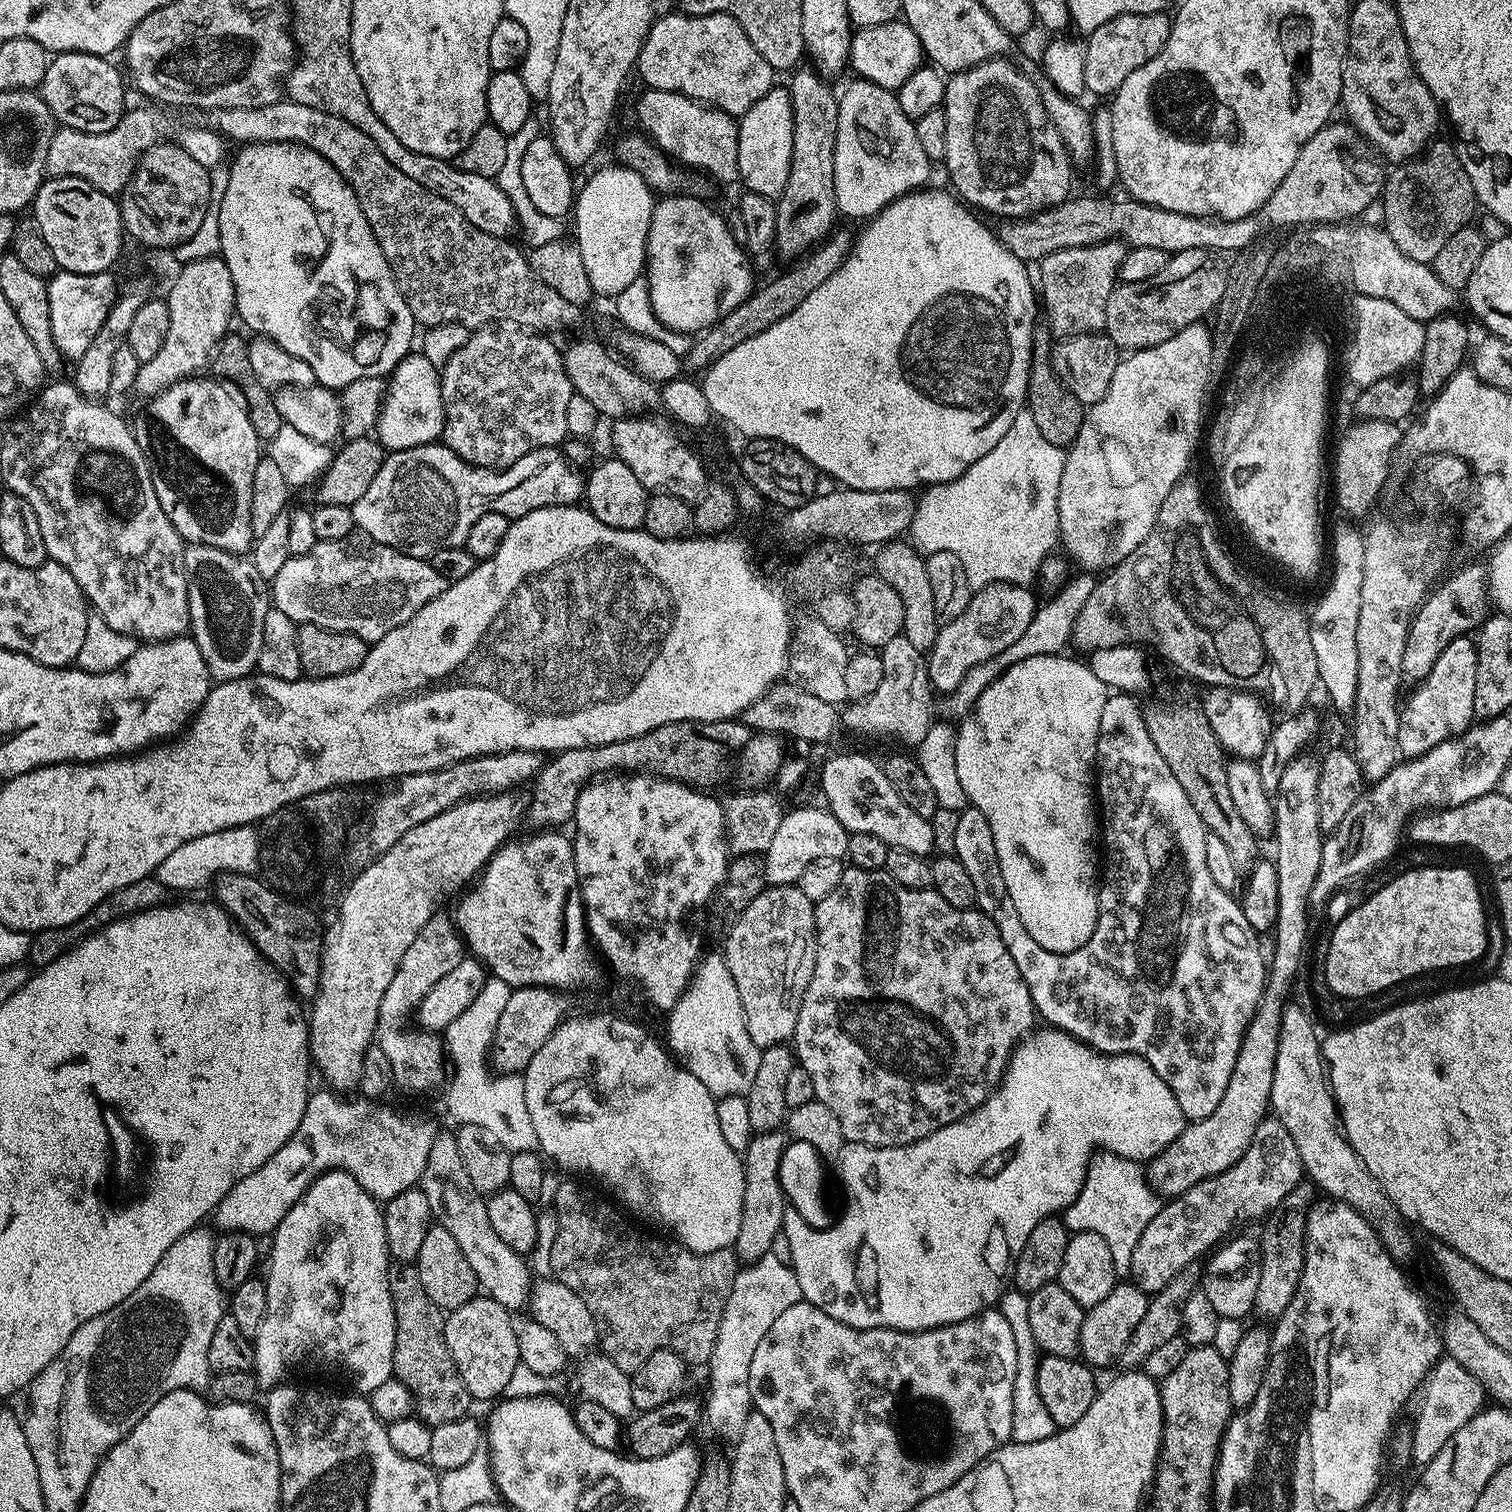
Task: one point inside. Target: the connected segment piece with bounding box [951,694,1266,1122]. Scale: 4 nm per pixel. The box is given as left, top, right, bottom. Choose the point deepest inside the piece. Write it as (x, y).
(1173, 973)

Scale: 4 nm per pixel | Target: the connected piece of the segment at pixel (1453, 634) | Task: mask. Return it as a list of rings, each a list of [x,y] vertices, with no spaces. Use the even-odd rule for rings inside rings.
[[[1483,563],[1468,564],[1446,580],[1429,591],[1424,603],[1416,609],[1416,615],[1412,618],[1406,638],[1406,654],[1402,654],[1405,681],[1424,680],[1426,674],[1430,674],[1434,662],[1438,662],[1438,654],[1442,654],[1442,650],[1446,650],[1446,646],[1450,646],[1454,638],[1475,633],[1490,615],[1488,570]]]

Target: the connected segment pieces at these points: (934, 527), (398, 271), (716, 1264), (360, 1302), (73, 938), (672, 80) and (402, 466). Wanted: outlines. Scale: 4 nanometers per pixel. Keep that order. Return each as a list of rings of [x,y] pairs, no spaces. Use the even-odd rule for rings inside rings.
[[[1027,410],[1014,418],[1014,426],[1006,430],[1002,442],[990,450],[974,466],[970,466],[957,479],[948,484],[934,484],[923,489],[916,502],[914,522],[910,529],[910,543],[917,552],[949,552],[962,561],[966,582],[973,590],[991,584],[1031,585],[1036,571],[1044,559],[1058,548],[1060,523],[1058,522],[1058,494],[1062,486],[1065,449],[1054,446],[1042,438],[1042,430],[1034,422],[1034,414]]]
[[[287,98],[257,108],[214,108],[207,116],[207,127],[229,141],[237,140],[240,146],[282,142],[301,144],[322,154],[322,158],[326,158],[326,162],[330,162],[330,166],[334,166],[334,170],[338,170],[338,174],[342,174],[342,178],[354,190],[358,206],[362,206],[362,214],[366,214],[366,222],[370,222],[374,238],[378,238],[378,246],[382,246],[382,254],[386,254],[395,284],[421,327],[429,329],[458,322],[468,329],[480,330],[498,322],[510,322],[512,324],[509,325],[516,328],[538,334],[553,334],[579,324],[581,305],[566,302],[553,287],[537,279],[523,249],[521,252],[505,237],[481,231],[452,202],[426,190],[414,178],[398,170],[398,166],[394,166],[394,162],[390,162],[390,158],[386,158],[386,154],[382,154],[382,150],[378,150],[378,146],[374,146],[374,142],[370,142],[362,130],[358,130],[358,126],[334,114],[314,110],[314,106],[302,106]]]
[[[562,1185],[556,1192],[556,1237],[548,1248],[551,1275],[570,1286],[570,1290],[586,1302],[594,1318],[599,1351],[612,1359],[618,1370],[629,1374],[637,1372],[642,1362],[658,1350],[678,1354],[689,1366],[707,1365],[718,1337],[723,1307],[738,1271],[735,1251],[723,1248],[713,1252],[691,1252],[671,1239],[647,1236],[632,1224],[627,1224],[606,1201],[599,1200],[592,1192],[584,1192],[582,1185]]]
[[[329,1171],[323,1172],[305,1193],[292,1206],[289,1212],[282,1218],[280,1225],[271,1233],[272,1257],[268,1260],[268,1276],[266,1275],[266,1306],[268,1313],[262,1318],[262,1326],[254,1337],[256,1345],[256,1367],[254,1375],[257,1385],[267,1390],[276,1387],[285,1379],[284,1376],[291,1370],[292,1364],[329,1364],[340,1372],[345,1372],[352,1379],[351,1387],[360,1394],[371,1394],[376,1387],[382,1386],[382,1382],[393,1379],[392,1359],[394,1358],[394,1334],[396,1333],[396,1315],[394,1314],[394,1302],[388,1289],[388,1266],[390,1257],[388,1243],[386,1242],[386,1230],[384,1229],[384,1213],[378,1201],[366,1192],[354,1180],[348,1172]]]
[[[155,875],[142,878],[138,882],[130,882],[130,886],[122,886],[122,890],[114,890],[114,894],[110,894],[105,900],[98,902],[98,906],[94,906],[94,910],[90,910],[90,914],[83,916],[78,922],[74,922],[70,926],[54,926],[50,930],[35,933],[28,945],[27,959],[33,960],[37,969],[42,969],[58,959],[63,952],[76,947],[80,941],[85,940],[100,928],[105,928],[115,920],[121,920],[151,908],[159,908],[169,899],[169,896],[169,889],[164,888],[162,882],[156,880]]]
[[[679,10],[669,11],[664,17],[653,19],[652,29],[640,48],[640,56],[637,58],[635,71],[640,71],[640,76],[647,87],[658,90],[670,90],[682,94],[686,98],[696,100],[700,104],[707,104],[710,108],[717,108],[728,116],[739,118],[743,116],[762,94],[769,92],[774,86],[774,69],[758,50],[754,50],[752,37],[738,26],[734,18],[719,12],[709,16],[685,16]]]
[[[437,442],[426,446],[414,446],[410,450],[388,452],[382,462],[382,470],[374,474],[374,482],[366,494],[358,498],[351,510],[357,529],[374,542],[382,542],[394,550],[419,560],[428,560],[438,550],[462,548],[470,534],[470,526],[487,512],[500,512],[515,518],[525,516],[539,508],[553,508],[559,504],[575,505],[584,495],[585,477],[569,464],[559,447],[539,448],[514,462],[509,468],[478,468],[467,464],[447,444]]]

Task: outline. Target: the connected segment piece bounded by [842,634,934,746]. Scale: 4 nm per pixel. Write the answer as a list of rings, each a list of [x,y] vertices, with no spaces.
[[[901,634],[890,638],[890,642],[879,649],[879,654],[882,658],[882,682],[874,689],[874,694],[851,701],[843,709],[843,727],[853,728],[860,736],[893,736],[909,746],[920,744],[934,722],[934,692],[928,682],[925,653],[919,652],[910,643],[910,638]]]

